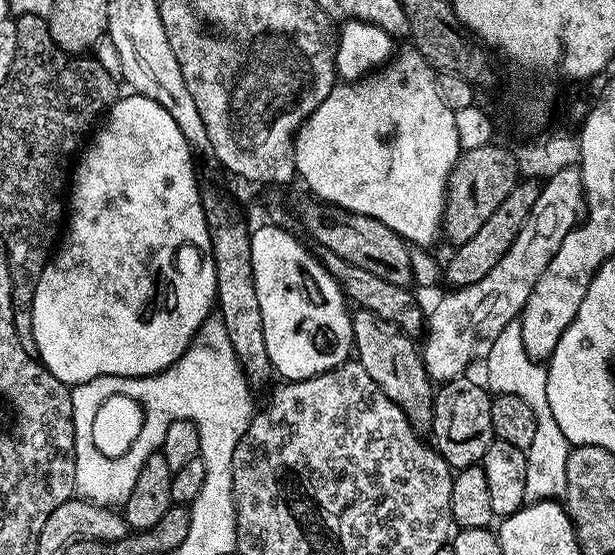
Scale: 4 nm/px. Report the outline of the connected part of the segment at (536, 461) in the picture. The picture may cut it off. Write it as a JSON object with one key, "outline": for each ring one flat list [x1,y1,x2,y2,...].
{"outline":[[512,323,494,338,494,346,490,346,490,354,483,361,482,367,488,375,486,384,495,395,514,394,522,398,534,410,534,442,527,448,526,462,526,501,555,500,567,497,566,458,570,445,566,434,558,430,558,422,554,422,554,413,550,411,550,398,546,398,547,367,539,360,532,360,526,354,526,346,522,346,522,330,519,323]]}

